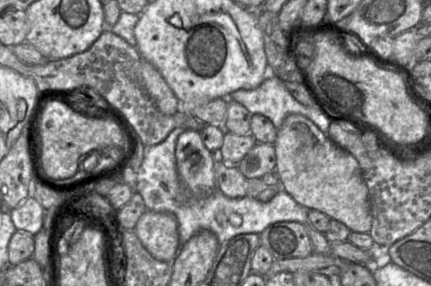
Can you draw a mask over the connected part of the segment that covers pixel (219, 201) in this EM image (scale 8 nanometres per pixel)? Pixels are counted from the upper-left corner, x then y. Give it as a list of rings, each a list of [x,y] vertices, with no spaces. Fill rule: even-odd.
[[[180,127],[175,128],[162,142],[144,147],[143,161],[136,181],[136,192],[142,196],[147,210],[175,215],[178,223],[179,250],[201,230],[214,233],[220,247],[221,244],[240,234],[260,235],[268,226],[277,222],[306,223],[311,209],[298,204],[285,190],[281,190],[265,203],[248,196],[228,198],[218,189],[207,197],[193,195],[180,180],[176,168],[176,141],[184,130]]]

